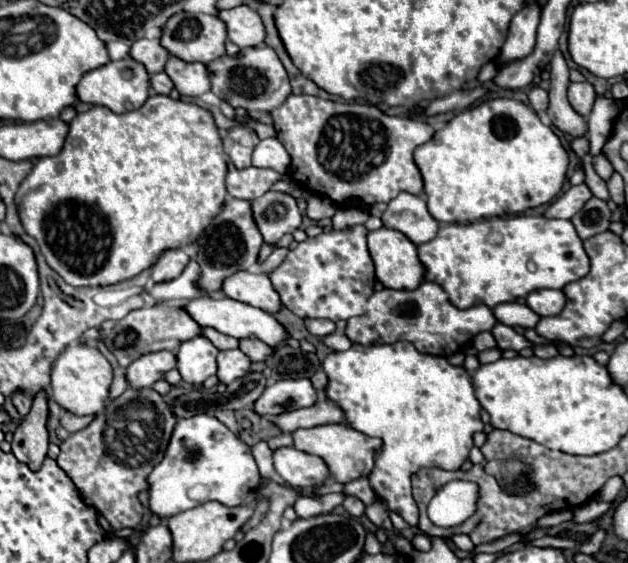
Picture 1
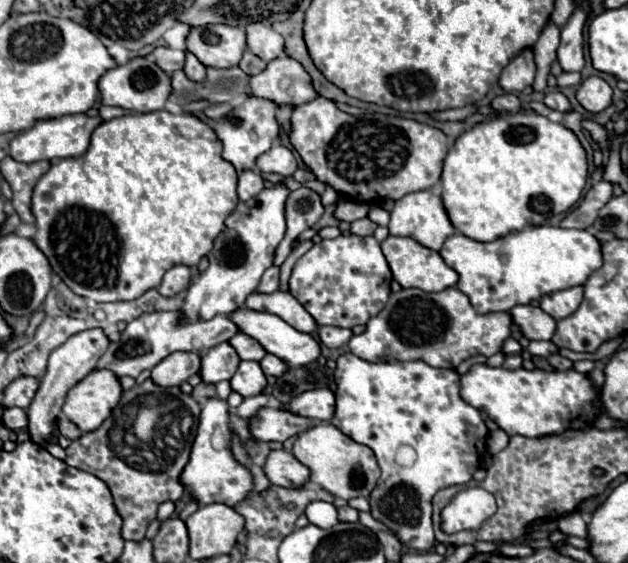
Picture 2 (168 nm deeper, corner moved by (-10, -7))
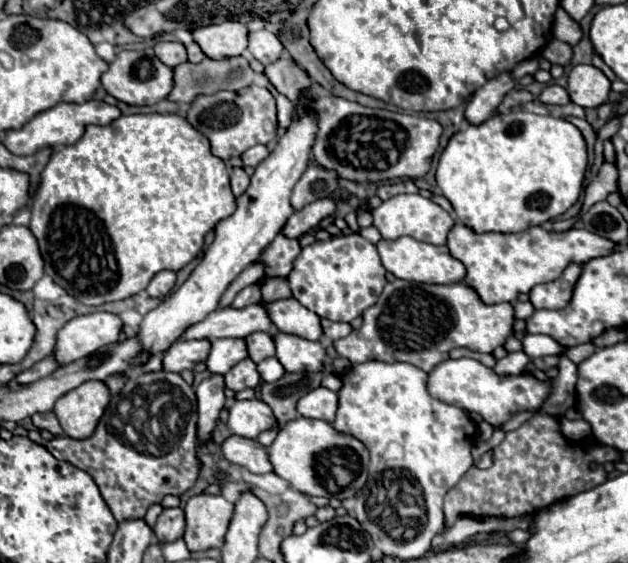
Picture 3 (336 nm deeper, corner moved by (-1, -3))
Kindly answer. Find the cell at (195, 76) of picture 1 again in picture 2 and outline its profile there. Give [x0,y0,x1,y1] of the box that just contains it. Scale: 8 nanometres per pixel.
[184,53,206,81]

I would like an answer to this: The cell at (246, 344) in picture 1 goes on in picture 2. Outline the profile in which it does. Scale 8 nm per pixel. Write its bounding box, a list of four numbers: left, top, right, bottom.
[260,355,286,377]

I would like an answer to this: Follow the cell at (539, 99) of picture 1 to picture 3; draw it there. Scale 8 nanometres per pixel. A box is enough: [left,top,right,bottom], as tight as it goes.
[539,83,571,105]

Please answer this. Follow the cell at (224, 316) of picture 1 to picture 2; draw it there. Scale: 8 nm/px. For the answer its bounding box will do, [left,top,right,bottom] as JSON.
[230,311,320,367]

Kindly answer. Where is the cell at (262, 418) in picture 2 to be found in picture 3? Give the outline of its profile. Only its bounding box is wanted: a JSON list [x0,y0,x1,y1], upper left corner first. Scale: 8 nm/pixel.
[229,399,275,439]

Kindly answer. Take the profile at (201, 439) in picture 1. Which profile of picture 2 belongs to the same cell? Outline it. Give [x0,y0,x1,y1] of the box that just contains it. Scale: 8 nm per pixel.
[182,397,254,507]

